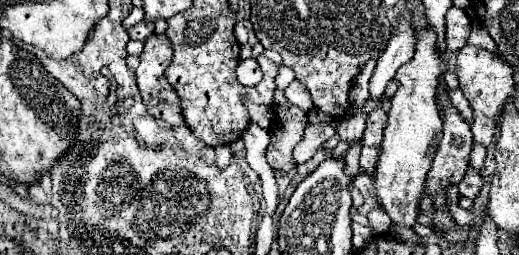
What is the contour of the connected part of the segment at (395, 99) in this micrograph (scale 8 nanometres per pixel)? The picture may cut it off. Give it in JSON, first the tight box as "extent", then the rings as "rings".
{"extent":[370,28,446,228],"rings":[[[428,28],[416,32],[414,58],[396,74],[400,88],[392,96],[392,108],[388,110],[388,124],[384,128],[382,152],[376,162],[374,182],[370,196],[390,216],[394,224],[412,228],[420,216],[420,198],[424,196],[424,184],[432,168],[434,150],[440,138],[442,120],[436,110],[436,86],[438,76],[446,72],[444,58],[436,52],[436,34]]]}

